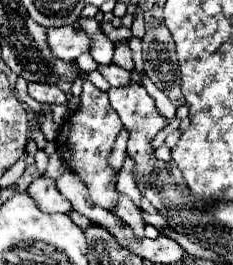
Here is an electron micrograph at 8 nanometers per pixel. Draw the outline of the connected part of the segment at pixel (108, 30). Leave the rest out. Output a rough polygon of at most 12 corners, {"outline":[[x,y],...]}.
{"outline":[[101,22],[101,32],[113,42],[129,42],[131,30]]}

